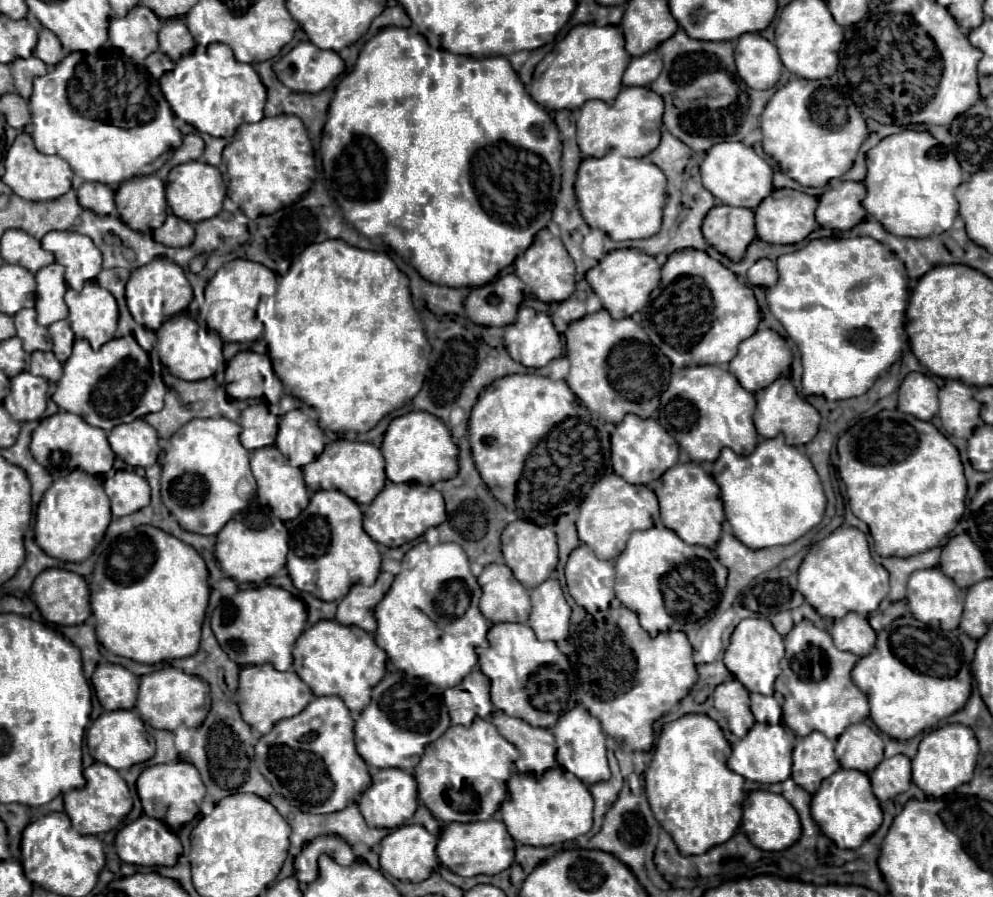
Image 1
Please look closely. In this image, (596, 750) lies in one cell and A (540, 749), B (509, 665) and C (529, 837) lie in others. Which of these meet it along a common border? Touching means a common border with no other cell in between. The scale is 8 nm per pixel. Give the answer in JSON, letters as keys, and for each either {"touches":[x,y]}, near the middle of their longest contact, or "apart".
{"A":{"touches":[555,745]},"B":{"touches":[558,719]},"C":{"touches":[573,774]}}

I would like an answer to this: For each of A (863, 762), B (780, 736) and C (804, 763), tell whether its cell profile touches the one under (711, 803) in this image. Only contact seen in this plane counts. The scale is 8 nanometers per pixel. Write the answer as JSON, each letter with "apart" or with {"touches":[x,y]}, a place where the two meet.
{"A":"apart","B":{"touches":[730,767]},"C":"apart"}

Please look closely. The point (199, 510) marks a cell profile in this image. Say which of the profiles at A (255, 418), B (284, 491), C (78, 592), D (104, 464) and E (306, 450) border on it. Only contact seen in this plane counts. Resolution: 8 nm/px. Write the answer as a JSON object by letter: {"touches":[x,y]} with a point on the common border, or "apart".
{"A":{"touches":[240,441]},"B":{"touches":[253,475]},"C":"apart","D":"apart","E":"apart"}

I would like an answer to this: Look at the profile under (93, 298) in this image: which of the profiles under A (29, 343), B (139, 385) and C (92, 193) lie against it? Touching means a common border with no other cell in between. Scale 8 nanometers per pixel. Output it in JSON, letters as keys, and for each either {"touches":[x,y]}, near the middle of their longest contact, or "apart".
{"A":"apart","B":{"touches":[90,343]},"C":"apart"}

